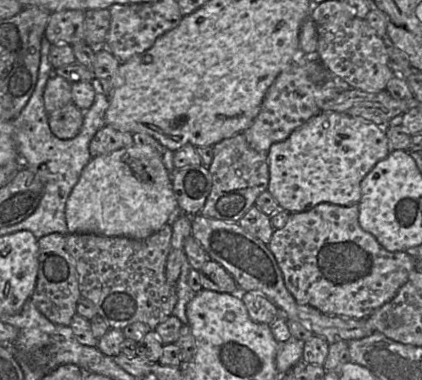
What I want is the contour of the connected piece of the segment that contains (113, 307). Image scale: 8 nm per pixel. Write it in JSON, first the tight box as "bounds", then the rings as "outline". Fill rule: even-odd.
{"bounds":[66,224,177,329],"outline":[[[165,224],[160,230],[145,239],[133,239],[127,237],[106,237],[90,233],[68,233],[66,236],[66,250],[75,260],[75,267],[78,272],[78,282],[81,297],[92,301],[96,306],[98,315],[100,315],[110,328],[123,329],[134,322],[143,322],[151,329],[154,329],[159,323],[163,322],[173,312],[177,303],[176,285],[171,285],[166,278],[166,261],[170,252],[170,243],[172,238],[172,225]]]}

